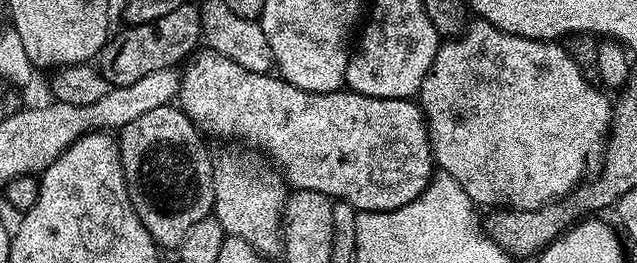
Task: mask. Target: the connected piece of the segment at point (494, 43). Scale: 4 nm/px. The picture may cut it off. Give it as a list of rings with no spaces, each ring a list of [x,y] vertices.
[[[477,18],[469,22],[467,29],[456,39],[441,42],[438,53],[434,57],[434,65],[420,86],[418,102],[428,123],[428,136],[432,142],[432,158],[435,166],[443,174],[454,177],[454,181],[458,181],[458,185],[466,189],[473,203],[481,208],[488,207],[487,209],[538,211],[548,203],[555,203],[558,199],[571,196],[576,188],[585,182],[586,176],[601,166],[614,110],[610,99],[608,103],[603,93],[605,94],[597,84],[586,81],[586,77],[582,77],[578,65],[574,65],[570,57],[567,46],[547,39],[527,39],[521,35],[511,35],[505,31],[499,31],[497,27],[490,25],[487,19]]]

